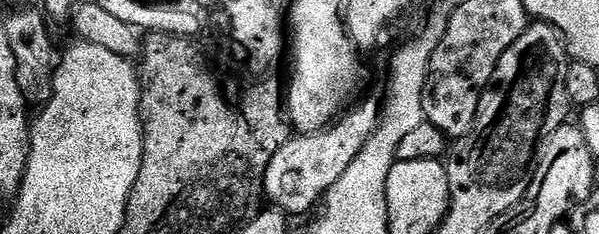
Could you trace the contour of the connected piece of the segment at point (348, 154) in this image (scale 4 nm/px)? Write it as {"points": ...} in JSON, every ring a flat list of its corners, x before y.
{"points":[[366,99,347,113,341,114,322,131,293,134,286,141,286,145,282,145,274,155,266,169,264,194,271,202,273,199,276,202,273,204,279,205,285,215,304,215,319,199,321,202,330,188,340,180,342,173,346,173,346,169,350,169,350,165,362,153,372,134,379,129,381,104]]}

